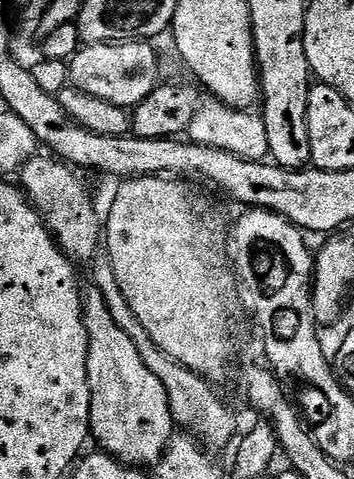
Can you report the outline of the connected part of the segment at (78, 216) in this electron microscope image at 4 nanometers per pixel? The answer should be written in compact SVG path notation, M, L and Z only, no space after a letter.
M38 155L19 170L19 185L30 203L45 218L45 226L57 242L57 248L62 249L74 263L89 263L97 256L102 244L103 221L100 216L97 218L97 209L84 183L76 175L68 164L49 155Z

